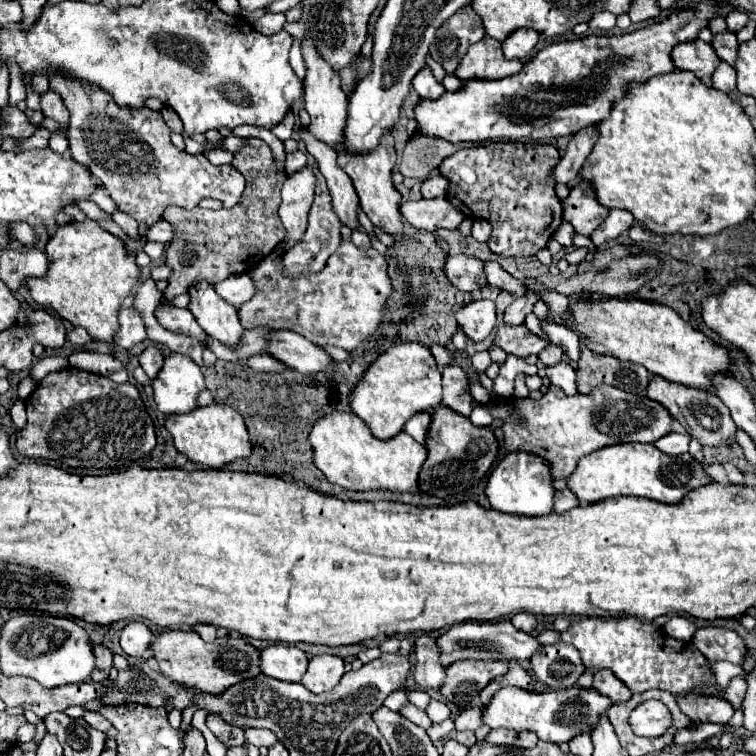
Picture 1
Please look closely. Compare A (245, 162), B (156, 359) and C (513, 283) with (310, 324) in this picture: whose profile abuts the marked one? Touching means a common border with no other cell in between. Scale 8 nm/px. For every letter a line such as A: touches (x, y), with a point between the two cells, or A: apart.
A: touches (261, 260)
B: apart
C: apart

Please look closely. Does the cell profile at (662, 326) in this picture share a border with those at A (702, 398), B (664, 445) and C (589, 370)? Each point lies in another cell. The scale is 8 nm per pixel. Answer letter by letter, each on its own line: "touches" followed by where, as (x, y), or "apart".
A: touches (681, 383)
B: apart
C: touches (615, 357)

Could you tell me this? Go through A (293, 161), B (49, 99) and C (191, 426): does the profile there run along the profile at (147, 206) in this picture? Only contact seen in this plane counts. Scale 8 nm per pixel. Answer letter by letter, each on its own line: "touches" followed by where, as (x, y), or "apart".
A: apart
B: touches (63, 103)
C: apart

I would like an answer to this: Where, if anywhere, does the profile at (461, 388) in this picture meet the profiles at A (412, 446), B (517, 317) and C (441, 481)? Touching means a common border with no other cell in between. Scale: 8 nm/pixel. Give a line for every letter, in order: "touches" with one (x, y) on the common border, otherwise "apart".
A: apart
B: apart
C: touches (455, 410)

